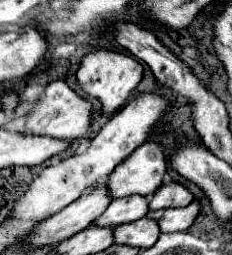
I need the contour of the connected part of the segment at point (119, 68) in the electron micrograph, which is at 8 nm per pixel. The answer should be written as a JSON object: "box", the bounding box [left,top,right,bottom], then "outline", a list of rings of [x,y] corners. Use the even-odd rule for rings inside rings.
{"box":[77,48,143,114],"outline":[[[99,48],[97,52],[91,50],[81,58],[81,66],[77,70],[77,82],[83,88],[83,92],[91,98],[97,98],[103,104],[103,114],[117,112],[131,96],[133,88],[141,82],[143,66],[125,52],[111,52]]]}

